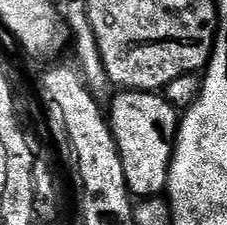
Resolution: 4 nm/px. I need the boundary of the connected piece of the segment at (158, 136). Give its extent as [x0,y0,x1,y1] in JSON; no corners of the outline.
[109,90,180,198]

